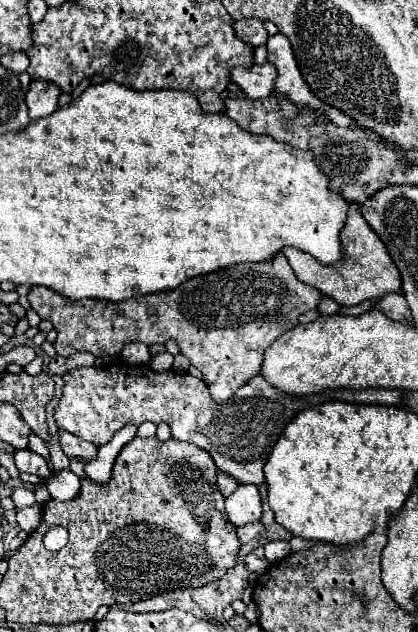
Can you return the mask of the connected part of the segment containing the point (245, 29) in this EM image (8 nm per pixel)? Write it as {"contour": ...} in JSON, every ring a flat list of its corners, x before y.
{"contour":[[258,18,238,20,238,22,234,22,234,30,236,30,238,38,242,38,250,46,262,46,268,40,268,32,262,26,262,20,258,20]]}

